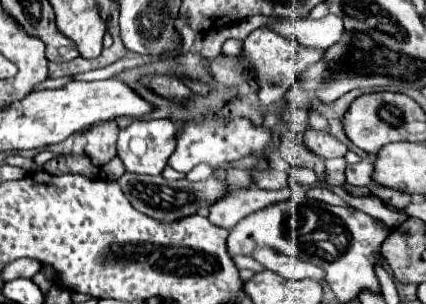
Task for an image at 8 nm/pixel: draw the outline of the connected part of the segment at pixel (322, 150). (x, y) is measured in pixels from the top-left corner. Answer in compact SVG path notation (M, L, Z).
M308 128L304 132L304 146L322 158L340 158L348 152L348 148L344 144L340 144L336 138L332 138L328 132L318 132Z

